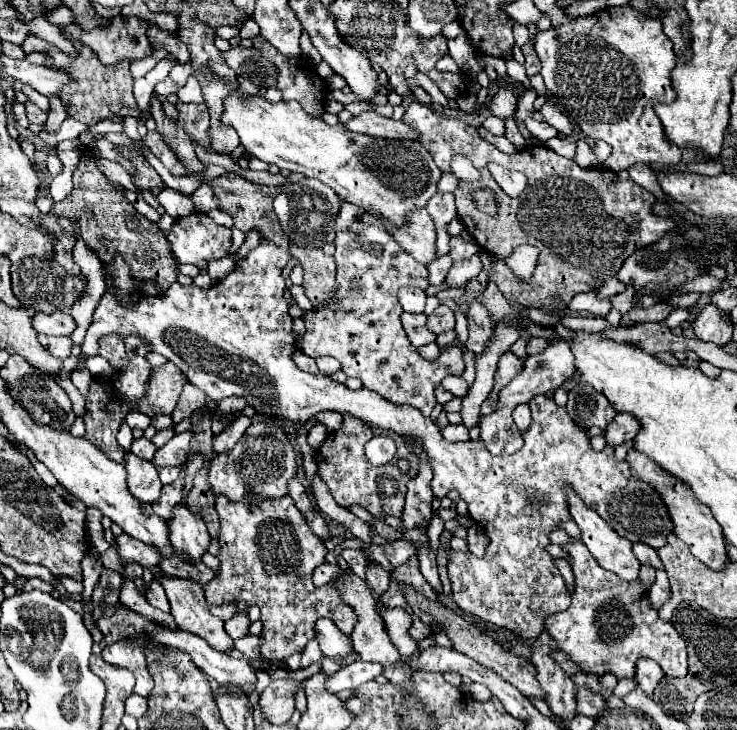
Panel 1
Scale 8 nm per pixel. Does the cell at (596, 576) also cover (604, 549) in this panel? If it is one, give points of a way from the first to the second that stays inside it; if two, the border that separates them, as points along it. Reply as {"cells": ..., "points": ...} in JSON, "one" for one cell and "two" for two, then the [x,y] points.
{"cells":"two","points":[[581,540],[593,555],[593,558],[605,570],[610,570],[617,574],[621,580],[626,580],[627,582],[637,581],[640,563]]}

